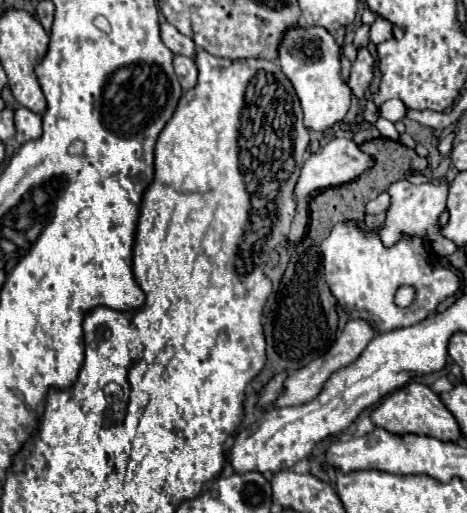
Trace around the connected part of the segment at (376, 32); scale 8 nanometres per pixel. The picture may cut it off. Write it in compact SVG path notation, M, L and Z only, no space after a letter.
M376 18L376 22L370 26L370 40L374 44L380 44L388 38L392 38L392 24L384 18Z

